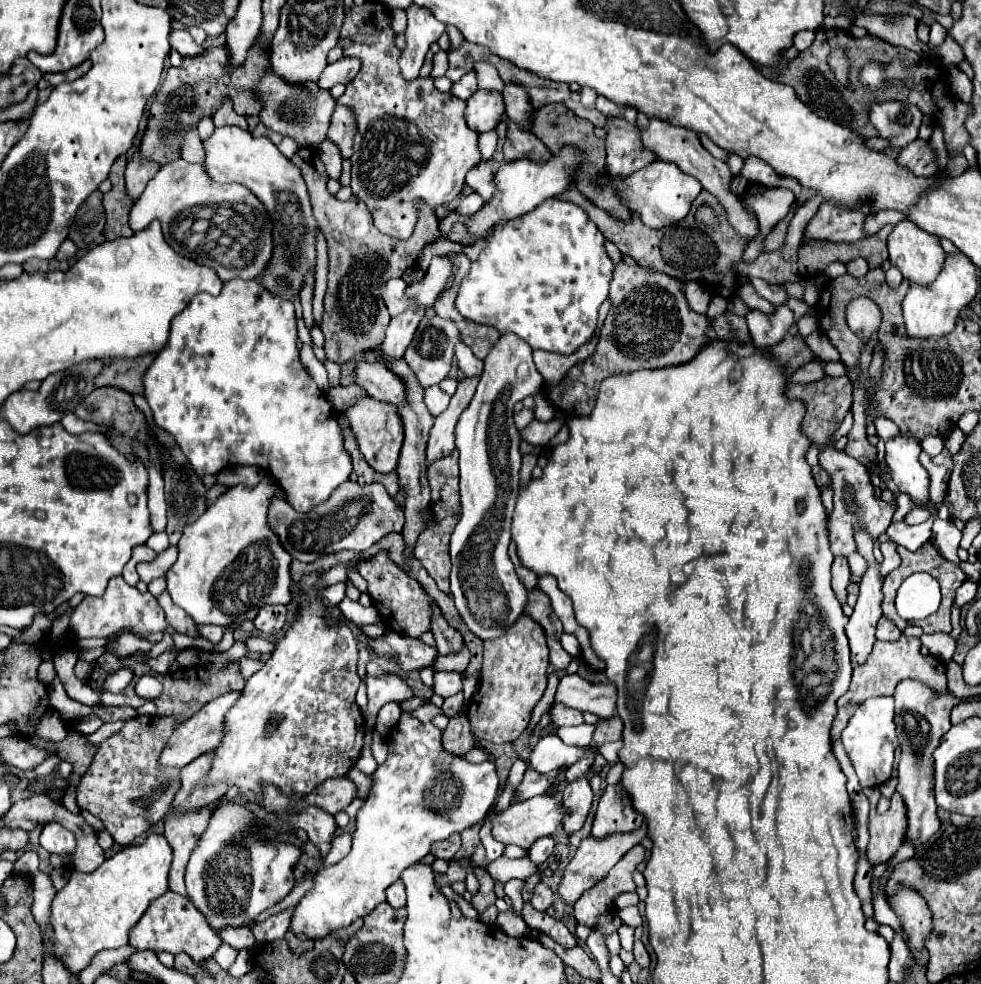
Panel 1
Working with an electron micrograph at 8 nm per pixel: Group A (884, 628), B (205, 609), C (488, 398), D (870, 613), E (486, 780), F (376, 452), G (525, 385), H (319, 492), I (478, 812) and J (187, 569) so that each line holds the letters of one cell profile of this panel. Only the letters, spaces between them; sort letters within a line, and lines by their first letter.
A
B J
C G
D
E I
F
H

